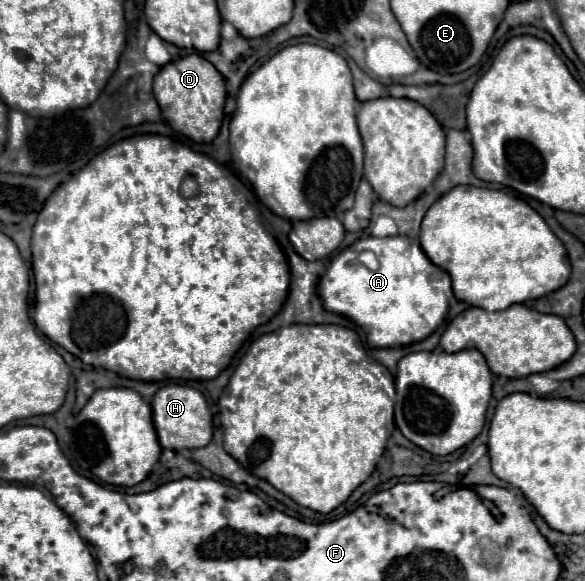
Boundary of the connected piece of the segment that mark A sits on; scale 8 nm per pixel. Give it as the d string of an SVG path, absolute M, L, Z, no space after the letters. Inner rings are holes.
M370 235L356 241L332 259L328 271L320 277L318 291L328 311L344 315L364 329L370 347L410 345L426 339L442 323L449 308L449 300L453 297L450 275L428 259L416 239L406 235L382 239Z

